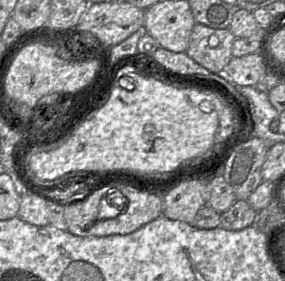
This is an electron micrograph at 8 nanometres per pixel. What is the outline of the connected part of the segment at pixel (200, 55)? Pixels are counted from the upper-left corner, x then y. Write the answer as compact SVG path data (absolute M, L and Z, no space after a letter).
M196 23L186 53L210 72L222 74L232 58L232 45L235 38L228 28L214 29Z

